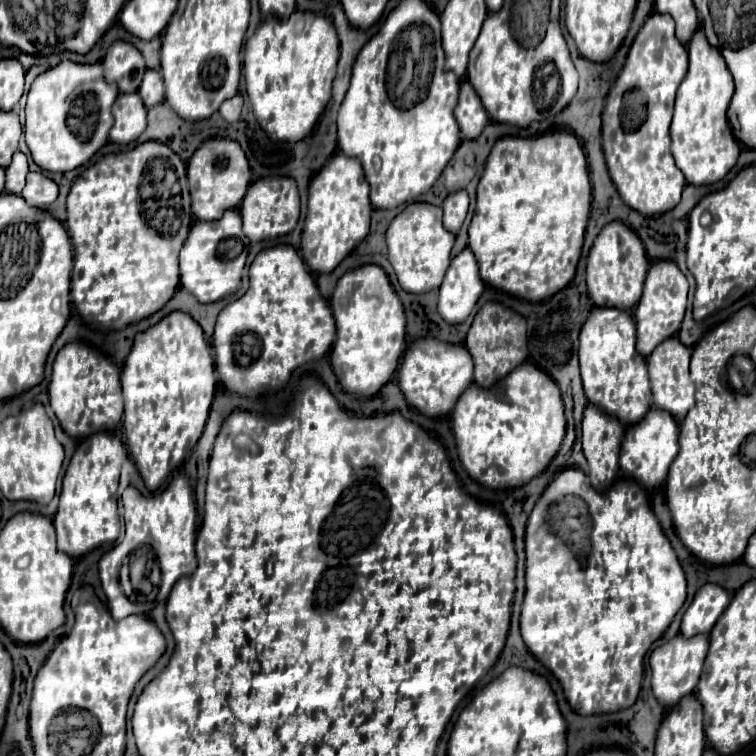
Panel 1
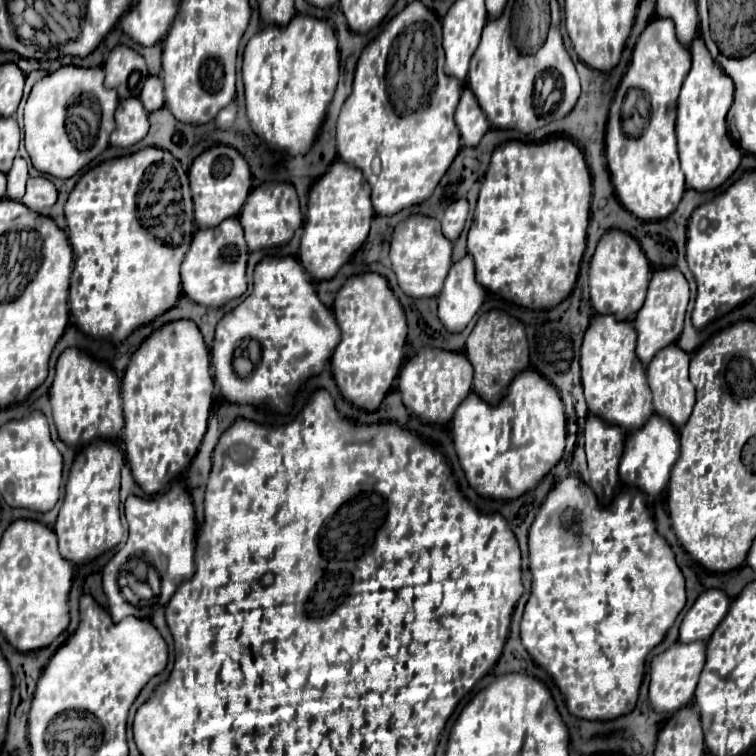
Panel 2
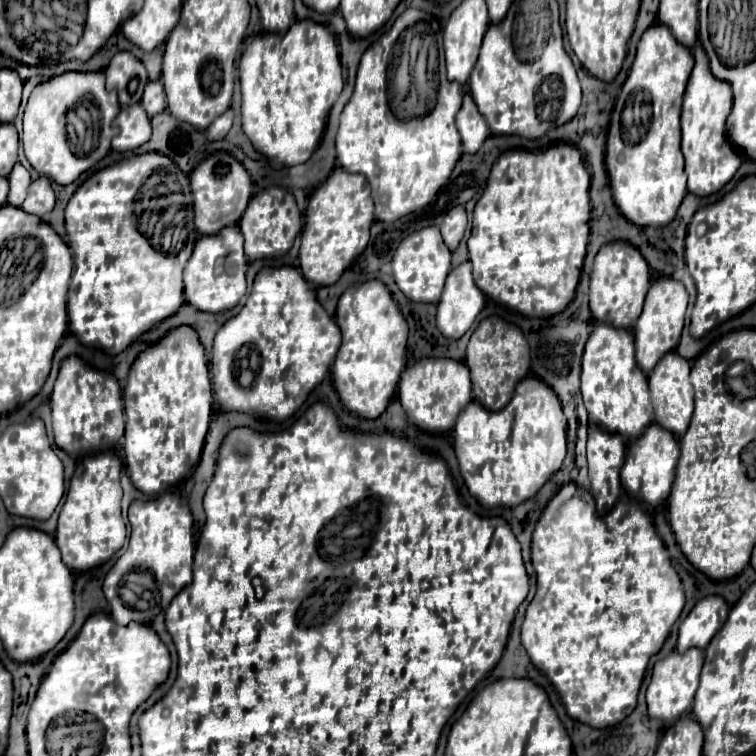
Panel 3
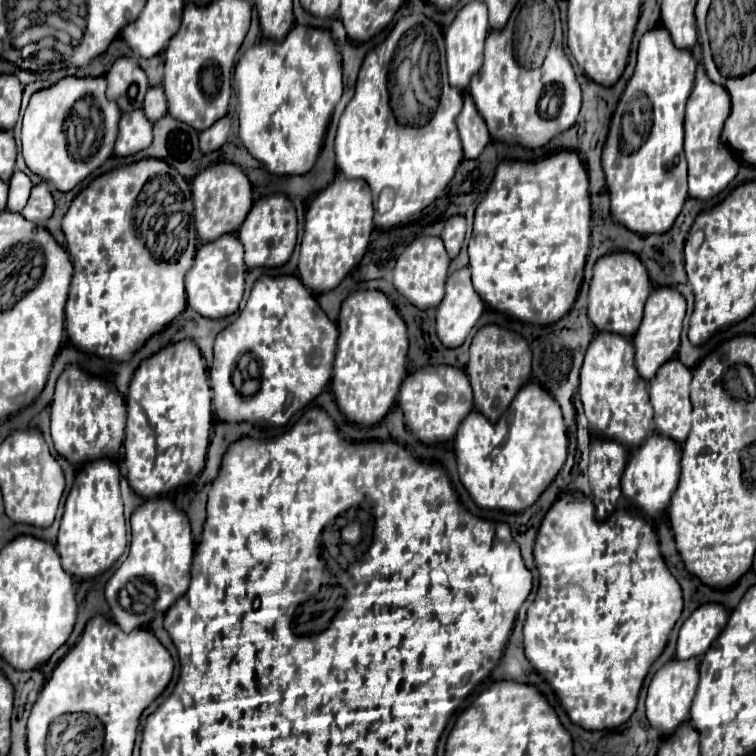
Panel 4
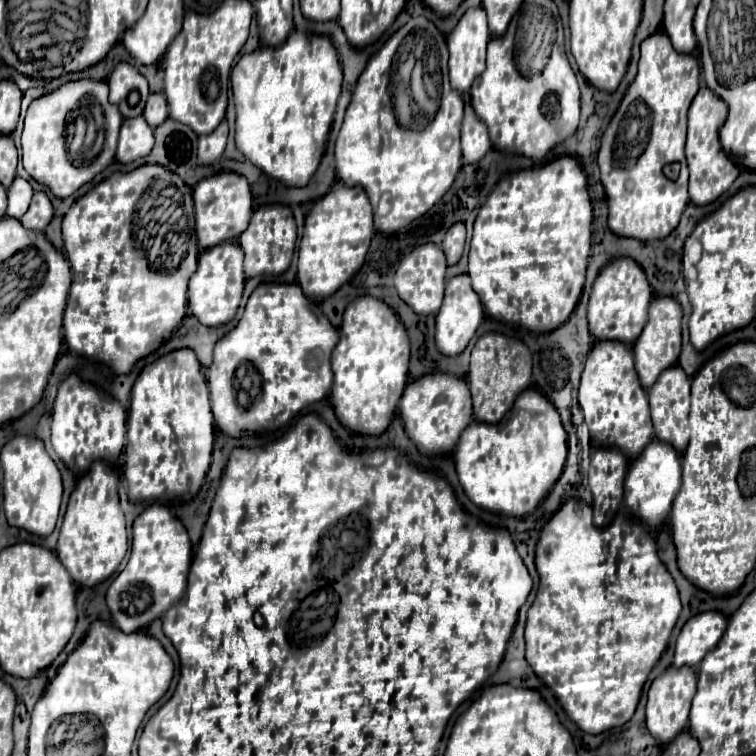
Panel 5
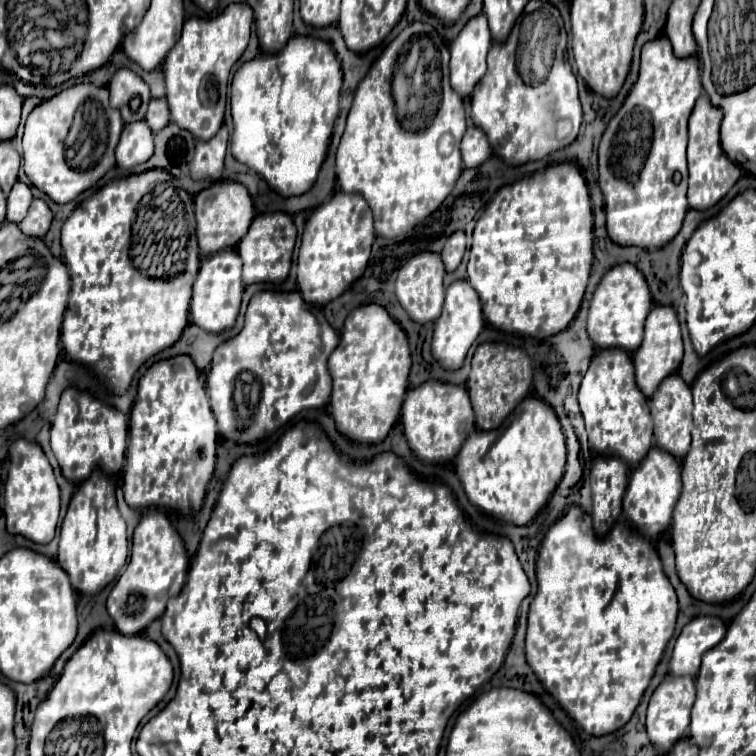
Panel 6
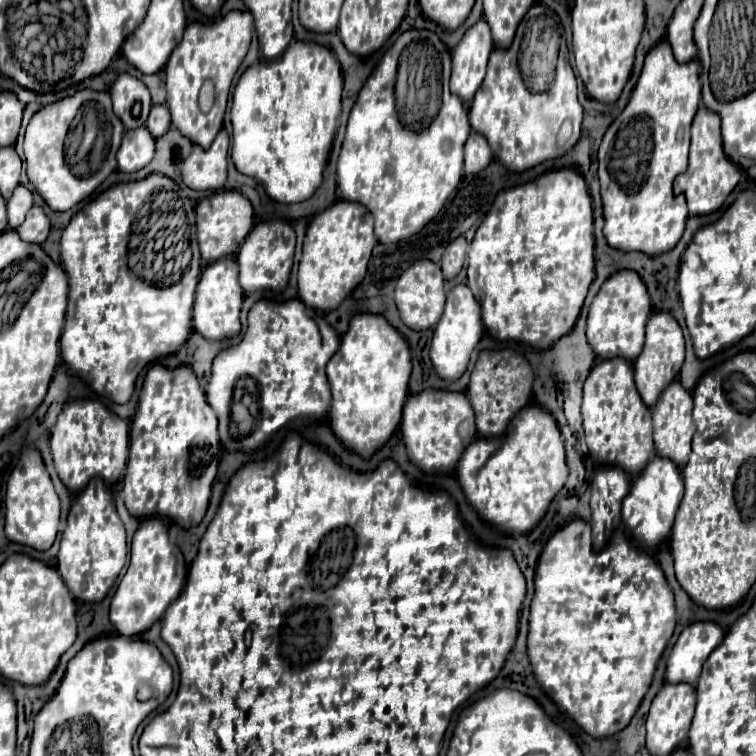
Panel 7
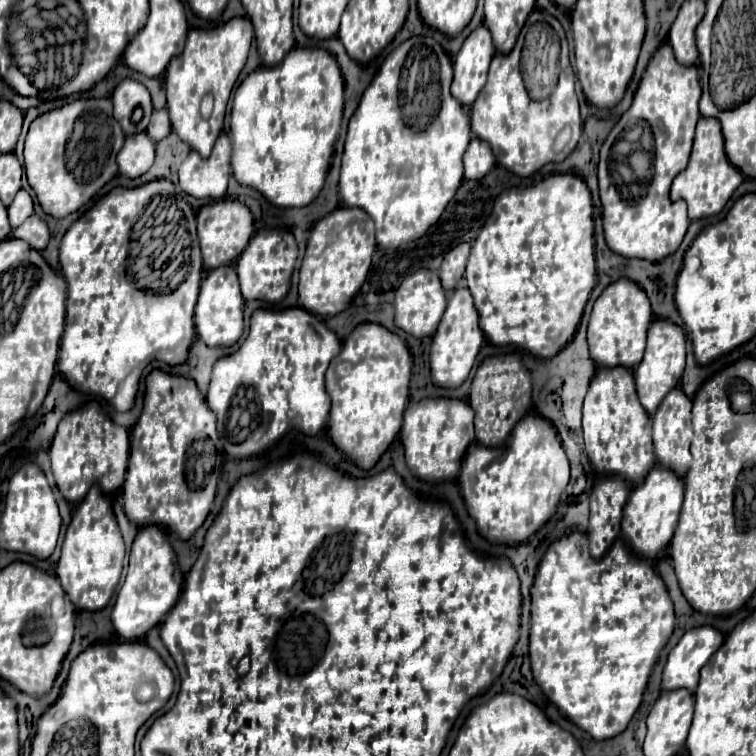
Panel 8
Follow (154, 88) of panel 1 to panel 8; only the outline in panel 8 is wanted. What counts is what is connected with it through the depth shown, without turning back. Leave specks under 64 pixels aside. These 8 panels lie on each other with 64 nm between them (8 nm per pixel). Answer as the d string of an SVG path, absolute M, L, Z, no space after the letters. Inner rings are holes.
M162 108L162 110L154 110L152 112L152 120L148 124L148 136L158 142L162 140L164 136L170 134L170 118L168 118L168 110Z

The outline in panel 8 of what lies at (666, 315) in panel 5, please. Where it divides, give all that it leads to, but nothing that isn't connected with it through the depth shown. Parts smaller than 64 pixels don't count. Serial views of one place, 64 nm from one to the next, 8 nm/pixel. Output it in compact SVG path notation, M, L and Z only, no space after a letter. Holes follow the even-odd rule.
M654 320L648 328L648 344L642 362L634 368L634 378L636 378L636 390L640 396L642 406L646 408L648 414L656 412L660 406L660 400L680 382L680 376L684 372L684 362L686 362L686 346L684 346L684 332L680 326L676 326L670 320Z

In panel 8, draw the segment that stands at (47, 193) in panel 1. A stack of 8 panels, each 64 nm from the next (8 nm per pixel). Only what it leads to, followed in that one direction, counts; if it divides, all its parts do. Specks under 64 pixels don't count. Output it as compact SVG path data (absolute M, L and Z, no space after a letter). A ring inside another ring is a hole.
M32 214L20 228L12 232L12 236L28 242L36 250L44 250L48 244L50 232L48 232L48 224L38 214Z

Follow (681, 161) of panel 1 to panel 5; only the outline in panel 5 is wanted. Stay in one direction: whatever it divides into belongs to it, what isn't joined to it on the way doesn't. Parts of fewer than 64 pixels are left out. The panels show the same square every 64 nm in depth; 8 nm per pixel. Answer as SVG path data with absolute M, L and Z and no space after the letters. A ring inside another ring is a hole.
M700 86L700 92L694 96L688 110L688 140L686 140L686 160L690 168L690 202L704 206L714 202L722 192L730 188L740 170L734 166L730 156L722 150L718 140L718 130L724 124L728 114L728 104L716 96L716 92L708 92L708 86Z

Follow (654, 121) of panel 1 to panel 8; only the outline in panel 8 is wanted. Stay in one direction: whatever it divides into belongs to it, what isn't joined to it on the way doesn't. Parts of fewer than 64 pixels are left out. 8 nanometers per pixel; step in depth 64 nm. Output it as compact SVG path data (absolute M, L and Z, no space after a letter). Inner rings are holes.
M664 42L654 56L650 58L644 76L634 94L632 106L622 114L616 126L610 130L610 138L600 148L600 164L598 164L598 182L600 182L600 200L602 200L602 220L604 220L604 238L612 252L626 258L644 258L650 262L658 262L668 254L676 252L680 246L690 218L686 214L684 200L670 200L670 184L672 180L686 168L688 156L692 150L694 128L700 116L698 100L702 88L698 82L696 66L684 68L676 64L674 52L668 42Z

